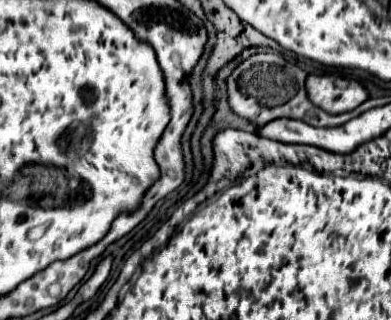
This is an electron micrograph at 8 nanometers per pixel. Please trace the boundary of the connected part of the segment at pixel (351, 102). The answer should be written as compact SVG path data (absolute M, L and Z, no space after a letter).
M308 75L306 89L308 97L312 97L314 105L324 107L328 113L338 115L344 111L352 111L368 99L368 91L358 81L350 81L348 87L340 87L338 77L334 75Z

